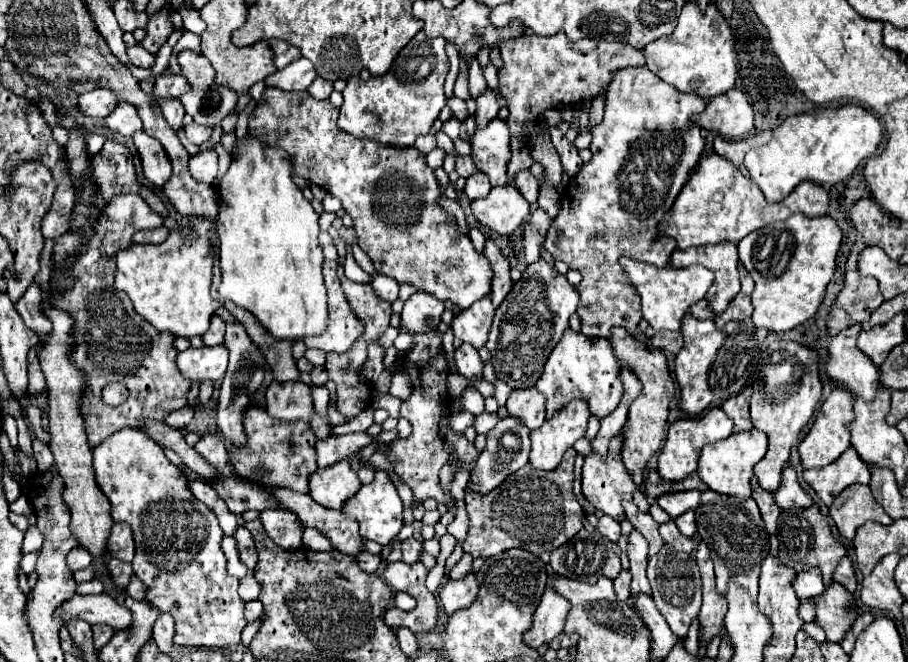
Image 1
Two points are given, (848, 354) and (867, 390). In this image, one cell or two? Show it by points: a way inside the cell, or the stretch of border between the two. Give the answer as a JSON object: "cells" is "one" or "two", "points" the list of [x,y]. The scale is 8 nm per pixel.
{"cells":"one","points":[[862,371]]}

